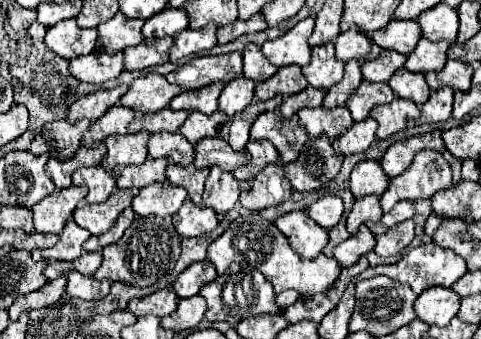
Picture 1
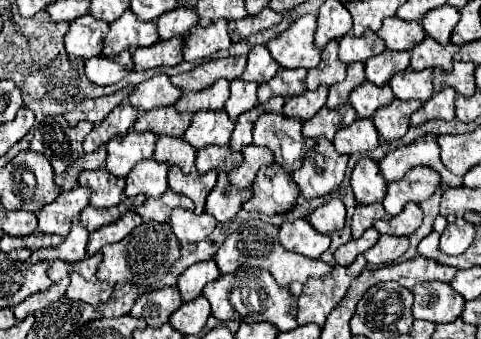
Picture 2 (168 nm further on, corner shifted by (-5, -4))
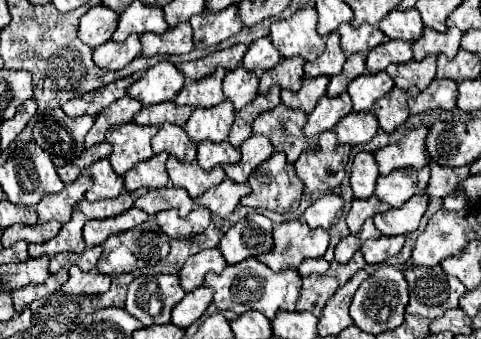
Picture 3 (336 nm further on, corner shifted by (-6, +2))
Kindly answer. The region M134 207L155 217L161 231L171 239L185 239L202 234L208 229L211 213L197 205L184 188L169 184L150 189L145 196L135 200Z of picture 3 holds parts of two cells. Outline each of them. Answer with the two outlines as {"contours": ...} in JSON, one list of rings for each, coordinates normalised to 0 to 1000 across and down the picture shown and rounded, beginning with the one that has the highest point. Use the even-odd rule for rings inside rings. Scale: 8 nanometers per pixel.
{"contours":[[[[351,543],[347,552],[312,558],[301,578],[281,590],[279,611],[304,625],[310,640],[322,640],[339,619],[368,622],[374,640],[389,637],[401,614],[405,593],[383,555],[368,555]]],[[[407,602],[389,637],[374,640],[368,622],[356,617],[324,631],[322,649],[333,664],[335,681],[356,705],[385,705],[430,678],[439,634],[432,614]]]]}

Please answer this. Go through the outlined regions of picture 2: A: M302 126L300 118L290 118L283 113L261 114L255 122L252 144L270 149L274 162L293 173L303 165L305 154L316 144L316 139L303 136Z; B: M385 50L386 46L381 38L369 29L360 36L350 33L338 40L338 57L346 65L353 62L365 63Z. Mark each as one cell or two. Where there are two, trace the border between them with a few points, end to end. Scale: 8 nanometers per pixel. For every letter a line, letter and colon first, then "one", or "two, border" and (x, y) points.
A: one
B: one

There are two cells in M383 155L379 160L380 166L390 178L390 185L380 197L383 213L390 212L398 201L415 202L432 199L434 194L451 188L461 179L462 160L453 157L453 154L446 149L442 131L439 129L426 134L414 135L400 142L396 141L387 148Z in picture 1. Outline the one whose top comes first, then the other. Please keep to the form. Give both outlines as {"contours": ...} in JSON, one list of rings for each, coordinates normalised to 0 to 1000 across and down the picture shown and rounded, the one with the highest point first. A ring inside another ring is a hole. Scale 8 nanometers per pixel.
{"contours":[[[[913,381],[819,419],[788,472],[790,490],[809,525],[821,525],[844,504],[875,442],[888,440],[915,448],[931,472],[940,501],[942,546],[952,543],[958,528],[960,472],[942,463],[942,454],[927,440],[919,410],[919,386]]],[[[875,442],[832,519],[811,525],[811,546],[790,581],[796,628],[827,593],[898,587],[902,572],[942,546],[936,481],[906,442]]]]}

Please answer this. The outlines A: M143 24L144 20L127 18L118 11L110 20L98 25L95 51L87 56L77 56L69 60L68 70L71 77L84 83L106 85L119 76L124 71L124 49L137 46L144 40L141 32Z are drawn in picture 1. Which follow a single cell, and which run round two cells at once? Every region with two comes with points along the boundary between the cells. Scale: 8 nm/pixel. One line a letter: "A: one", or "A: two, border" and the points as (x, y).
A: two, border (94, 51), (104, 51), (109, 54), (122, 51)

